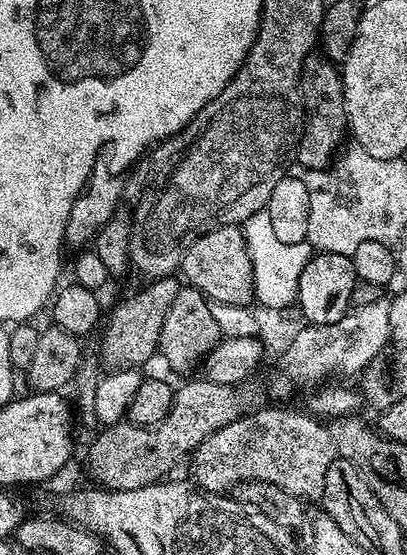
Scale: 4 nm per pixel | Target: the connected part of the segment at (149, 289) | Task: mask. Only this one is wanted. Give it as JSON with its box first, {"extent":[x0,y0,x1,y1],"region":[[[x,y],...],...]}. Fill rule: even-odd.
{"extent":[98,278,180,369],"region":[[[174,278],[149,281],[135,296],[122,300],[114,309],[109,309],[101,329],[102,341],[98,344],[98,352],[107,365],[107,369],[136,368],[149,362],[158,352],[160,330],[164,326],[164,318],[168,318],[168,306],[172,306],[180,284]],[[106,324],[106,329],[105,328]]]}

